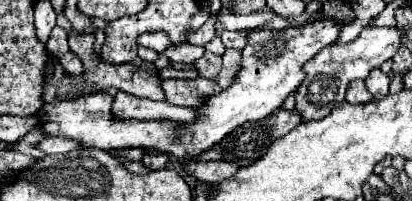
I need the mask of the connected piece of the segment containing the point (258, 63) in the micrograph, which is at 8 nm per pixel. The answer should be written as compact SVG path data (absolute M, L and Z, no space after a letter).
M325 17L305 27L287 29L243 29L247 33L247 45L241 49L241 67L233 83L207 97L197 107L197 119L193 123L177 123L173 119L117 119L111 111L113 97L109 93L83 95L71 101L51 101L39 111L37 127L47 137L65 137L83 143L85 147L97 147L103 151L119 151L125 147L141 147L145 153L169 153L173 157L199 157L213 149L227 133L241 127L247 121L261 121L281 107L285 97L303 81L303 63L313 59L323 47L333 45L341 33L343 23Z

